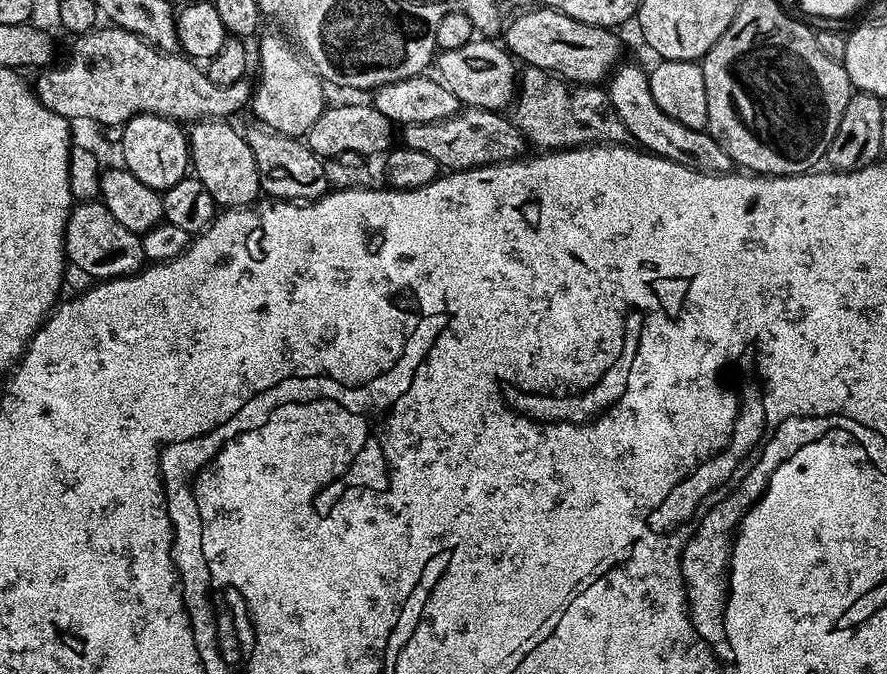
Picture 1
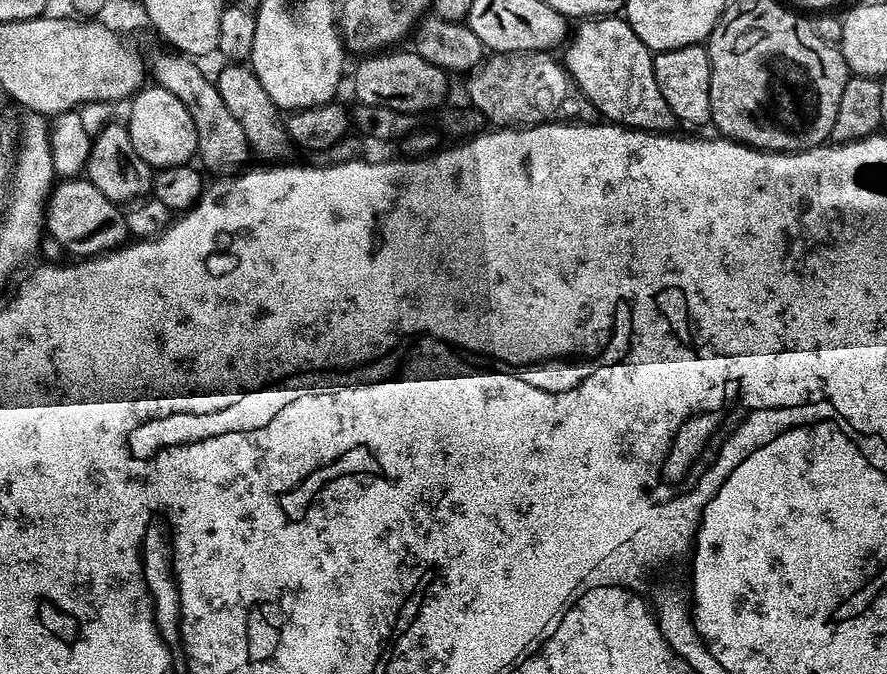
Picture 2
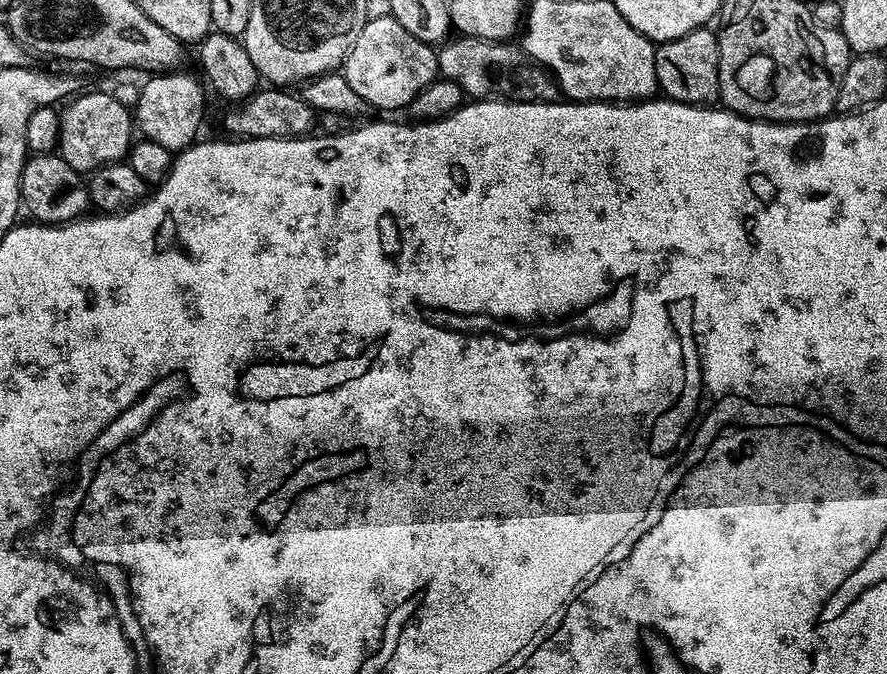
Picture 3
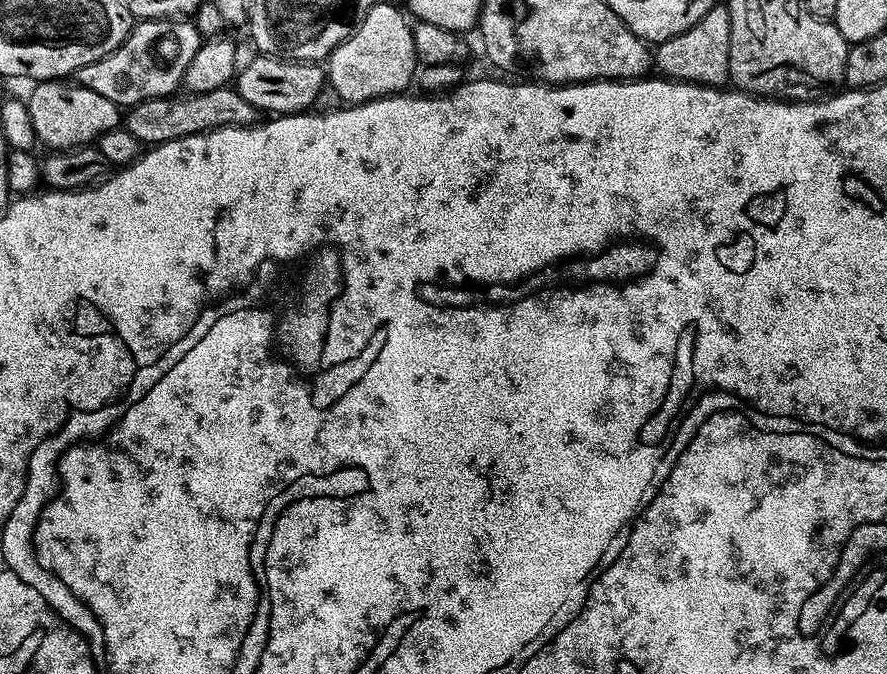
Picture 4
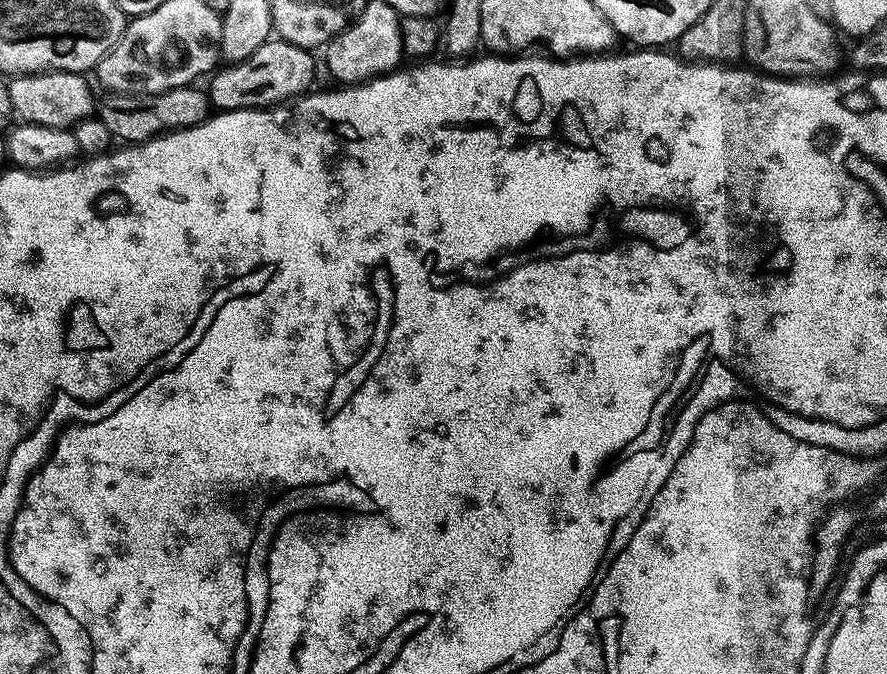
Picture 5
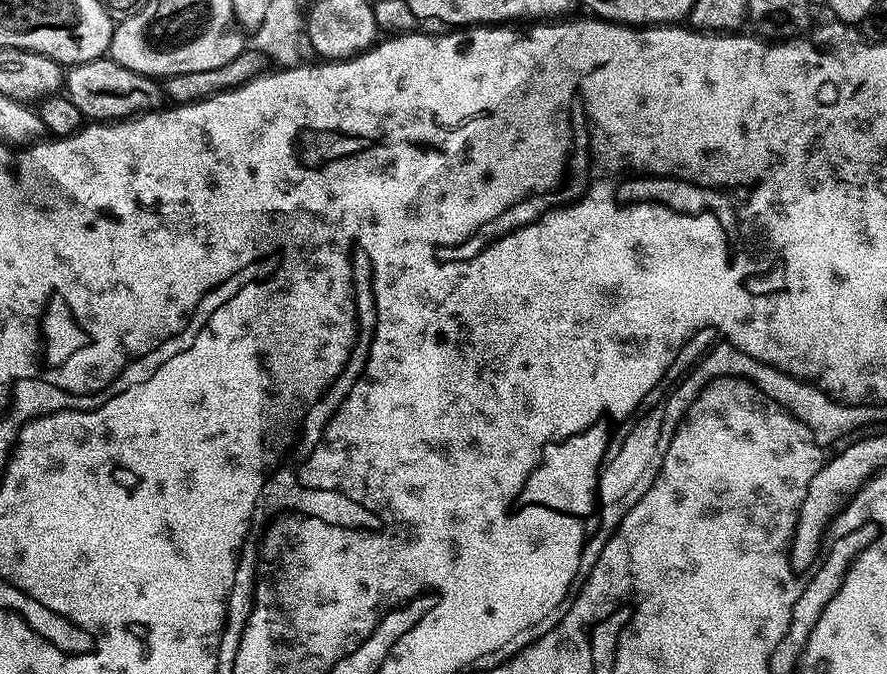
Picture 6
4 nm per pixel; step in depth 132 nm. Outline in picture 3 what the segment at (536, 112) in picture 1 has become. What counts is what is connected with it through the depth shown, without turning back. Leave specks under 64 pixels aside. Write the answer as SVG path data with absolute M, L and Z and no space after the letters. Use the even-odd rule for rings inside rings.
M457 35L439 45L436 66L439 75L445 80L455 80L463 95L468 98L475 97L475 92L480 91L481 97L515 100L518 104L535 104L549 99L549 73L539 64L529 60L512 42L479 40L476 36ZM468 75L480 77L471 80Z

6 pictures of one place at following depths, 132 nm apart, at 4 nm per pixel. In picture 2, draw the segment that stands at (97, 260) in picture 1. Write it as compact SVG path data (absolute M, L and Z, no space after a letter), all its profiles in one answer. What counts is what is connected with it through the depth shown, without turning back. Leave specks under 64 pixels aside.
M68 178L53 187L45 205L45 227L49 237L52 236L78 258L91 258L115 251L123 247L130 236L123 209L110 202L86 178Z

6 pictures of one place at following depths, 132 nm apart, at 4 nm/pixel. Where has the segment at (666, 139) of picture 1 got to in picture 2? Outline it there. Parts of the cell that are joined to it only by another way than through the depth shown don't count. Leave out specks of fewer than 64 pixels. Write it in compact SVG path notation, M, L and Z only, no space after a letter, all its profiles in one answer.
M613 14L577 24L580 25L577 28L575 25L563 49L562 63L597 113L605 121L642 132L664 134L675 129L672 127L677 127L676 115L666 106L666 98L662 98L662 90L658 90L654 78L654 53L634 34L627 19Z

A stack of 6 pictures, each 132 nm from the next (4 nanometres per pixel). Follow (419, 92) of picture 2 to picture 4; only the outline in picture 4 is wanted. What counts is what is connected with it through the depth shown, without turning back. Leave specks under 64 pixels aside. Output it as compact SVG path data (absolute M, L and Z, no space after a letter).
M373 3L372 7L368 9L368 13L360 19L360 25L327 56L327 83L328 80L332 83L333 90L344 99L341 101L345 105L362 104L365 100L375 100L381 96L400 94L407 89L404 87L408 83L413 83L418 69L416 47L412 37L413 25L408 24L409 17L403 11L401 12L392 4Z

